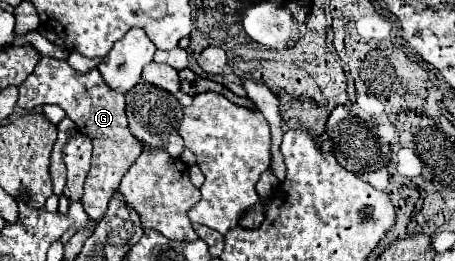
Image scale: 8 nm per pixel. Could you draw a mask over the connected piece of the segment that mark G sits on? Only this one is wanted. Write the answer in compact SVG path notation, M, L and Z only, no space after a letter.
M42 57L34 73L20 85L18 105L30 111L46 103L60 105L66 111L66 115L76 123L78 131L90 137L94 145L92 167L84 183L82 205L92 219L102 219L102 215L106 213L108 199L118 189L122 175L142 153L142 143L136 141L128 129L128 119L124 115L124 95L110 89L98 69L92 69L88 73L78 73L68 65L68 61Z

